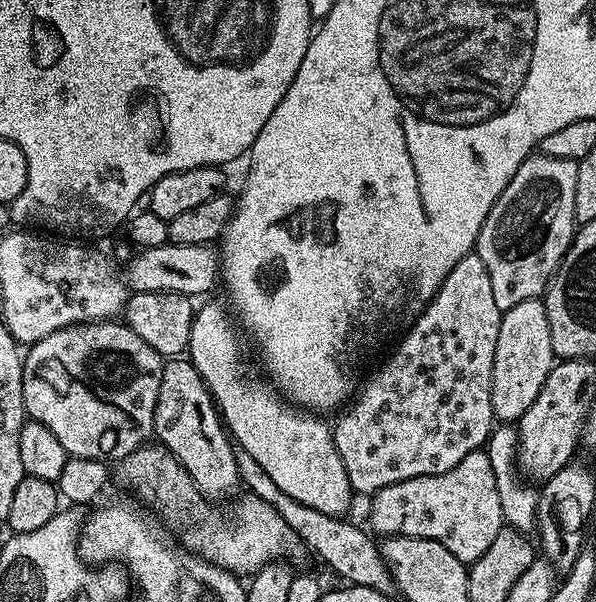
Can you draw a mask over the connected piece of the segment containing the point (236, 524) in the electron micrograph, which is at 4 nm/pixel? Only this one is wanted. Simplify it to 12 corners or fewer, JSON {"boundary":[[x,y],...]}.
{"boundary":[[162,445],[121,480],[188,550],[234,575],[302,550],[266,500],[215,505]]}

